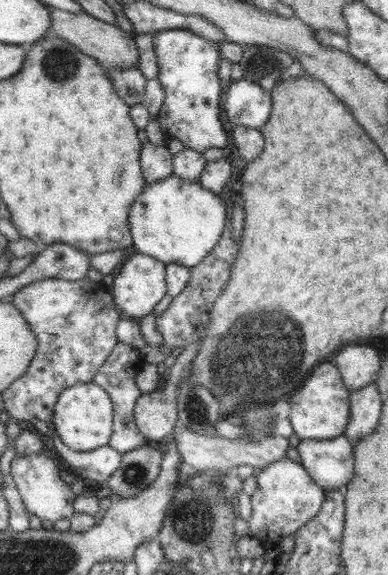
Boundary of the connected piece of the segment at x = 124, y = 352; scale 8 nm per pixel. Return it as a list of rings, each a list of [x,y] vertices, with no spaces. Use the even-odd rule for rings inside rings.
[[[118,341],[111,355],[107,358],[105,364],[99,368],[95,378],[92,380],[93,383],[97,383],[99,387],[102,387],[110,395],[113,402],[113,433],[108,446],[121,454],[133,451],[139,446],[150,444],[138,430],[134,420],[134,407],[137,398],[142,394],[142,391],[136,384],[136,378],[143,367],[144,363],[140,361],[138,348],[125,345],[122,341]]]

